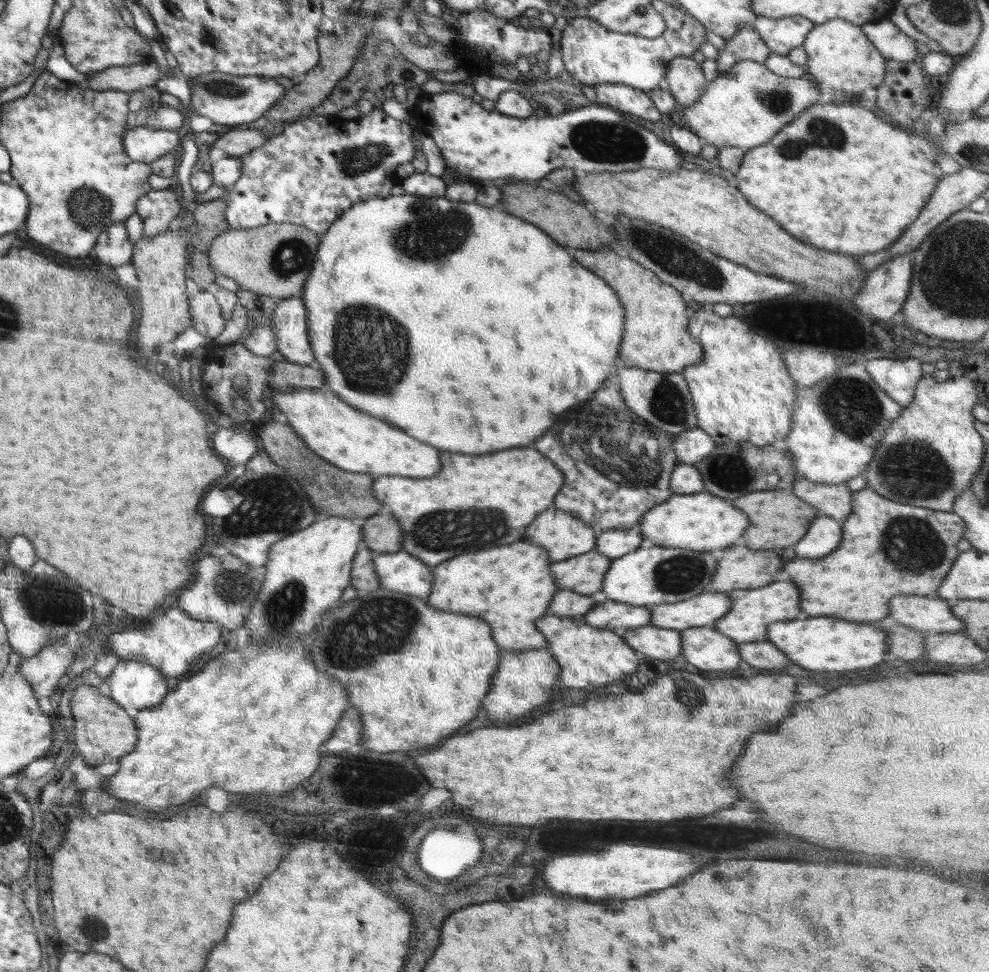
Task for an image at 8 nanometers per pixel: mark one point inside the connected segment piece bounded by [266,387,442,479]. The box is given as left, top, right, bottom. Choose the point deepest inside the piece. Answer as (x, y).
(345, 436)

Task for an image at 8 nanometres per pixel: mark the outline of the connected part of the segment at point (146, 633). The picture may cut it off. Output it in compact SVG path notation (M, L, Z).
M170 608L164 615L151 618L150 624L144 628L124 629L106 638L106 644L119 660L147 662L157 668L166 677L177 677L190 670L192 662L203 652L208 652L222 636L222 627L212 620L199 620L191 618L186 611L179 608Z

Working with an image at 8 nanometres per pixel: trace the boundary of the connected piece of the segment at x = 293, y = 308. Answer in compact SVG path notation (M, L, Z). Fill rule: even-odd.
M302 298L277 301L271 322L278 339L276 350L285 356L285 360L299 365L315 364L308 335L308 315Z

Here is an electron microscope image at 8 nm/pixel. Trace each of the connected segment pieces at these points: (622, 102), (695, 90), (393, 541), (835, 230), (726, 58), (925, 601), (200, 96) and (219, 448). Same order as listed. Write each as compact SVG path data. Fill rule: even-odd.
M596 85L587 92L596 104L610 106L622 114L636 116L636 118L640 116L640 118L650 120L650 122L667 119L654 107L648 93L637 90L632 86Z
M680 56L668 62L664 86L674 96L678 107L695 104L707 90L701 65L692 57Z
M381 511L361 521L362 545L382 553L396 553L402 549L402 527L389 511Z
M817 103L810 106L803 114L796 116L792 122L784 125L784 128L781 128L769 142L745 152L744 160L733 179L737 181L736 185L740 192L754 207L772 216L780 226L784 226L784 230L788 230L792 236L800 238L802 242L808 242L818 248L842 252L842 254L868 254L868 252L880 252L888 248L890 244L894 244L902 236L902 232L920 215L922 208L926 206L926 202L930 200L932 192L936 190L941 180L932 169L937 165L936 156L938 156L937 147L934 146L934 142L929 142L928 134L919 136L914 134L913 130L894 128L894 124L884 122L874 112L862 106L850 106L850 104L824 104L822 106Z
M742 24L738 26L738 32L732 38L725 40L725 47L718 49L715 62L719 73L724 74L740 60L763 63L770 55L770 49L760 40L758 32L752 26Z
M936 595L896 596L888 602L890 616L899 625L935 633L960 632L966 623L952 613L952 604Z
M211 73L202 77L188 77L187 80L189 78L192 78L198 84L196 87L190 86L193 111L198 113L200 117L206 117L216 124L225 124L231 127L258 120L265 112L269 112L276 105L276 102L279 102L288 92L286 88L278 84L276 79L258 76L236 77L232 74Z
M242 426L218 430L212 442L214 442L214 450L222 454L224 459L227 458L229 464L235 464L235 466L244 466L260 452L255 432L250 428L246 430Z

